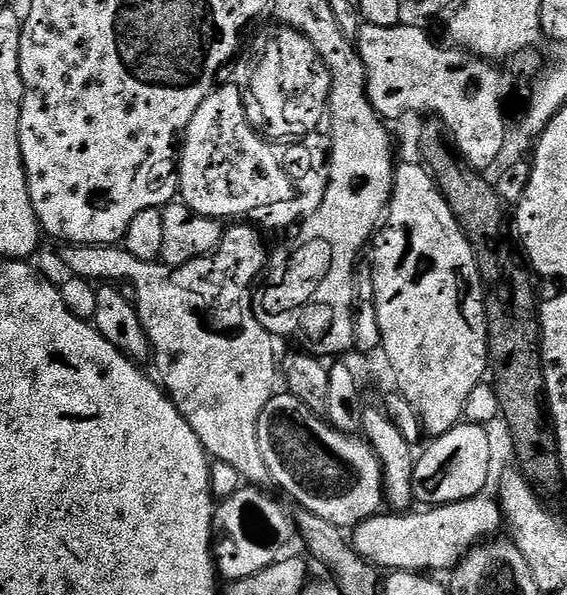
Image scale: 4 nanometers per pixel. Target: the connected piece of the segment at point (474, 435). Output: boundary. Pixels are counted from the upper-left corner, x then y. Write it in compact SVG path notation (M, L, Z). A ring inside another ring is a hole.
M468 421L455 425L445 435L434 438L416 460L413 499L434 507L480 496L490 484L490 444L486 426Z

